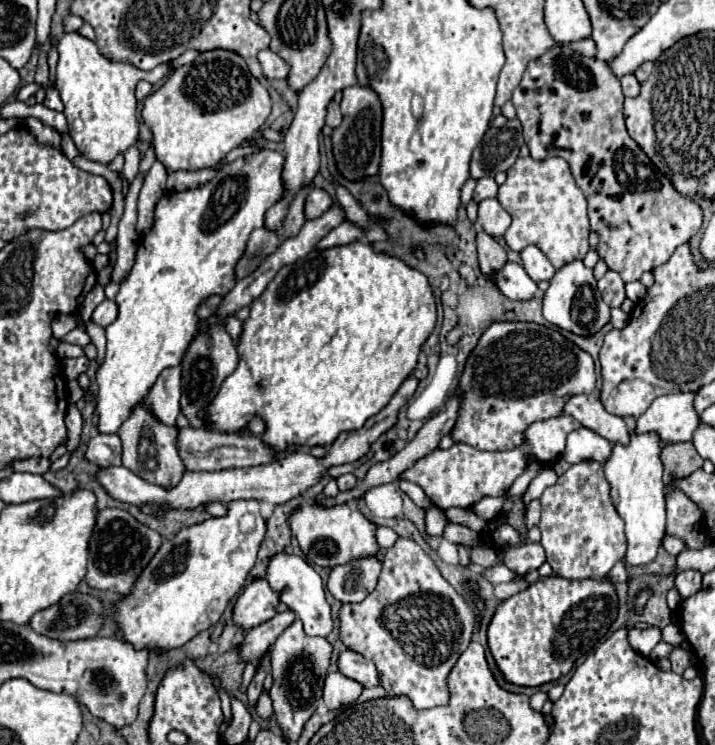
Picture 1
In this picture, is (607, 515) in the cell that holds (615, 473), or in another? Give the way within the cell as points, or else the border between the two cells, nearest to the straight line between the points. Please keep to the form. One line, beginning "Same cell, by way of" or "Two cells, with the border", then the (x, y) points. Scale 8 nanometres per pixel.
Two cells, with the border (604, 465), (605, 478), (610, 486), (611, 502), (613, 502), (615, 510), (617, 510), (621, 520), (624, 522), (627, 551), (623, 561)

